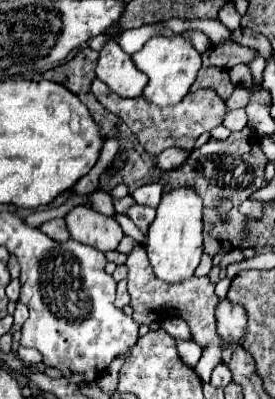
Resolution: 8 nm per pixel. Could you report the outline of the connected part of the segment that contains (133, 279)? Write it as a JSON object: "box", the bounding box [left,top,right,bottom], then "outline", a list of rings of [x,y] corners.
{"box":[125,245,221,383],"outline":[[[135,245],[135,249],[127,253],[125,265],[129,271],[127,291],[131,295],[129,305],[133,307],[135,323],[137,325],[151,325],[151,323],[163,321],[169,315],[177,315],[177,317],[185,319],[195,343],[199,343],[199,345],[207,343],[207,347],[203,347],[203,357],[199,359],[195,373],[201,377],[203,383],[209,383],[211,371],[219,365],[219,339],[221,339],[217,335],[217,329],[215,329],[215,307],[219,303],[217,295],[213,293],[215,285],[207,277],[191,277],[191,279],[179,281],[179,283],[165,283],[165,281],[157,279],[143,245]]]}

